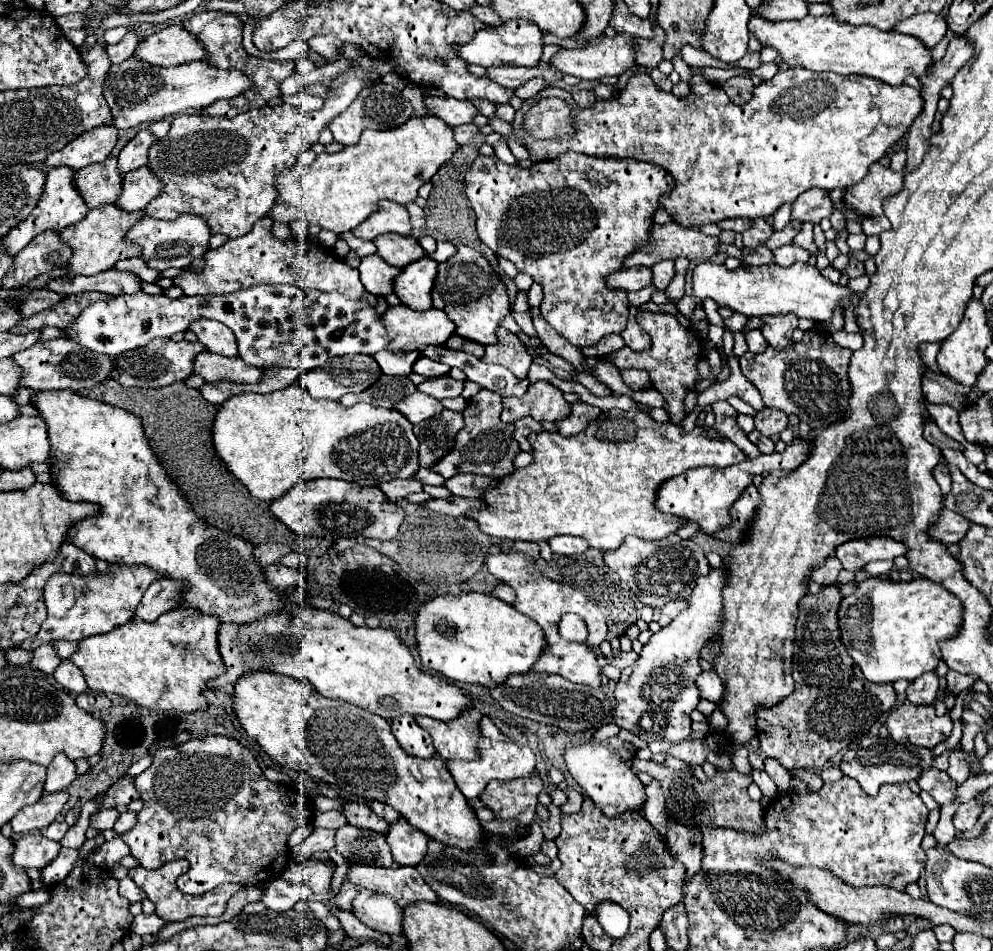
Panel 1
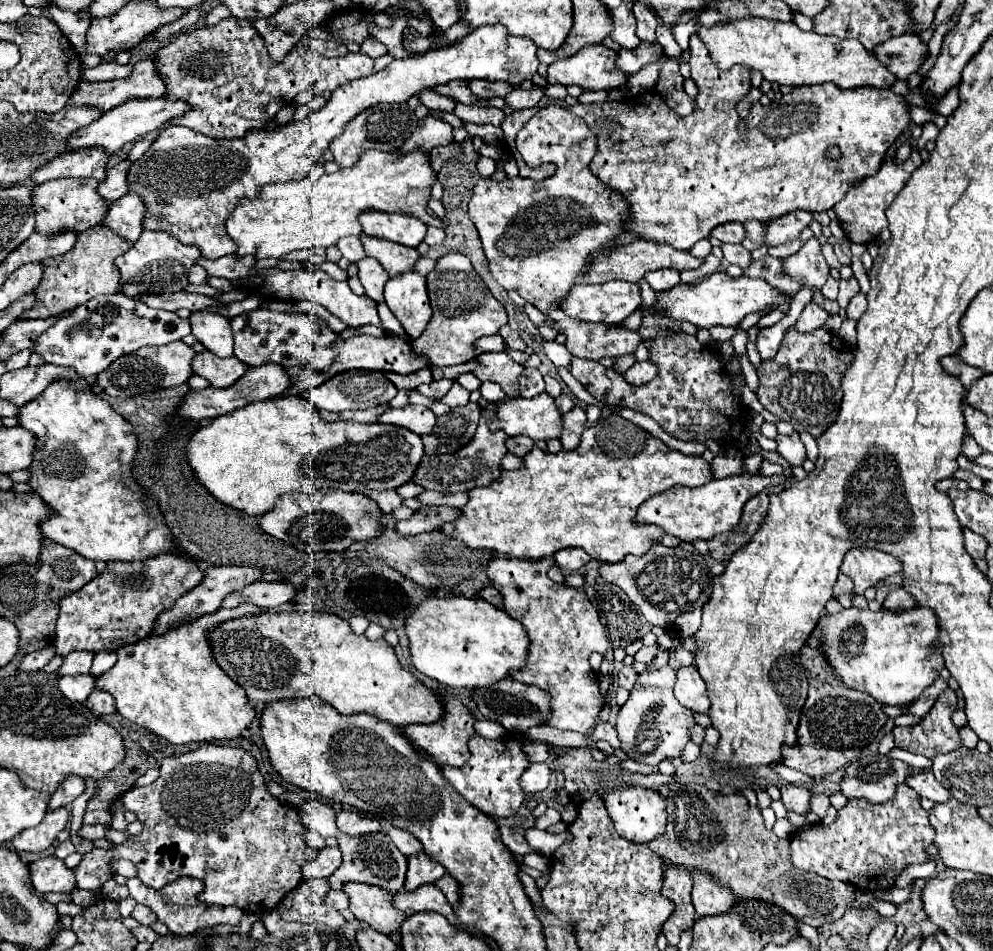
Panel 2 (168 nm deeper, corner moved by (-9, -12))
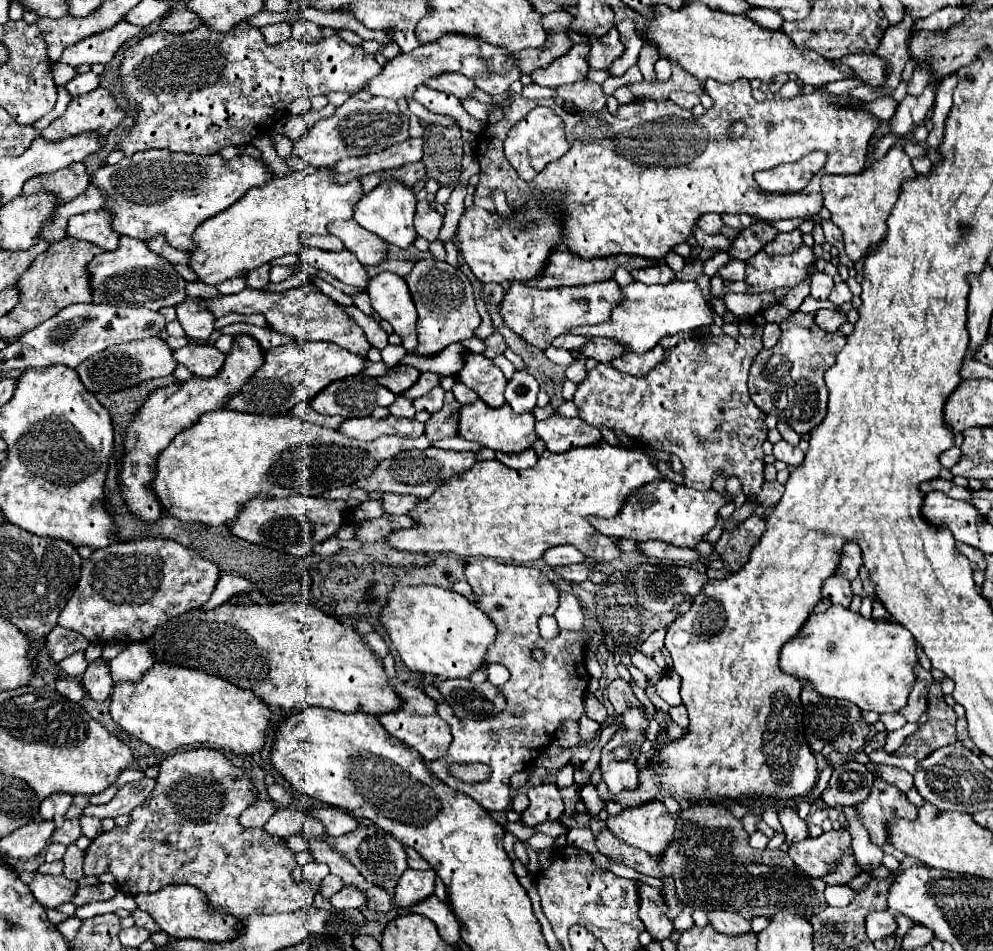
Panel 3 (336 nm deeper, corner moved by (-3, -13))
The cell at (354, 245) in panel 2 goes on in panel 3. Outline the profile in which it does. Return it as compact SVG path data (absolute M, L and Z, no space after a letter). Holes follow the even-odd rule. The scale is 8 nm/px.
M320 235L320 237L304 237L304 243L306 245L312 245L312 247L320 247L324 251L342 251L344 249L344 243L334 237L334 235Z

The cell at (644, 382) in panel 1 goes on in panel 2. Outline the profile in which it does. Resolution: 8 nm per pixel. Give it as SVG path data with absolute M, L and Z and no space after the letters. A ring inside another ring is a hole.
M646 360L646 362L636 362L632 368L628 368L624 372L624 378L628 384L642 386L642 384L648 384L656 374L658 374L658 366L654 366L654 362L650 362L650 360Z

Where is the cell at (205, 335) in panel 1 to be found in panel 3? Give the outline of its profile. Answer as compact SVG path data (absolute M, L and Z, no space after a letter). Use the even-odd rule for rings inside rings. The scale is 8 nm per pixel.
M186 301L176 305L176 315L180 325L184 327L186 335L192 339L200 339L200 341L208 341L210 335L214 333L214 317L212 313L208 313L206 309L200 309L198 305Z

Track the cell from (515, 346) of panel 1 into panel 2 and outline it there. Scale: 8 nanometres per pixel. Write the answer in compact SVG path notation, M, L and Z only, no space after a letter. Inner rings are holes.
M486 352L478 356L478 368L472 372L480 382L496 382L510 392L510 398L518 398L518 376L522 374L522 364L516 364L506 352Z

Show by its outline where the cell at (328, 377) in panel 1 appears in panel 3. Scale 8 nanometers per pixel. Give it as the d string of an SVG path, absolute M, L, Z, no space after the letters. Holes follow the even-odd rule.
M346 377L324 387L310 405L322 415L368 417L374 407L392 405L396 395L374 377Z

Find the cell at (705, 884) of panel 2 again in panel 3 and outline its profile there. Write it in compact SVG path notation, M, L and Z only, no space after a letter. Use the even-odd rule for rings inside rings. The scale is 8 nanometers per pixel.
M710 911L708 921L714 929L726 935L740 935L744 931L750 931L750 923L738 915L738 913L728 913L728 911Z

